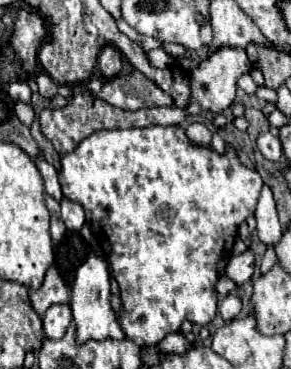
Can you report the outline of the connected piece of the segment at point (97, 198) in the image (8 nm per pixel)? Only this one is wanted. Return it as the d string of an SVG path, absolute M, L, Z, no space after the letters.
M149 126L149 128L129 128L129 130L101 130L85 138L71 154L65 154L61 158L61 172L59 172L59 184L63 190L63 196L67 200L73 200L85 208L87 214L87 224L91 226L91 232L95 234L99 246L107 254L107 260L111 264L113 276L119 284L119 294L123 302L123 310L117 312L121 330L125 332L125 338L133 340L139 346L157 346L167 334L179 332L181 322L189 320L193 324L209 324L215 318L217 312L217 292L215 292L215 282L219 278L219 260L227 260L233 250L233 242L237 236L237 226L253 216L259 200L259 192L263 188L263 180L255 170L249 170L241 166L237 154L227 148L223 156L219 156L213 148L205 146L193 146L185 132L179 126Z

